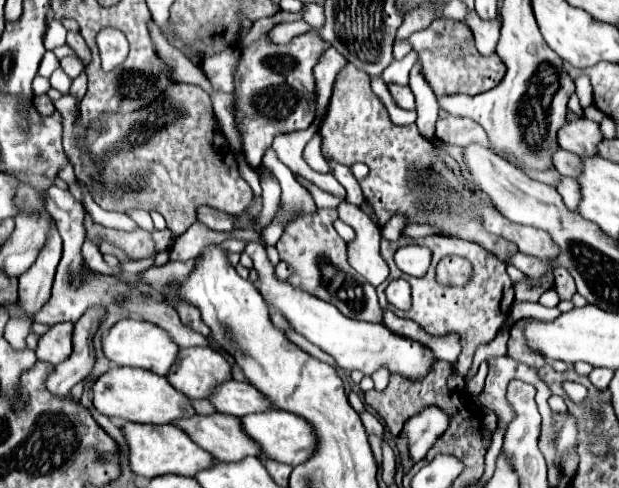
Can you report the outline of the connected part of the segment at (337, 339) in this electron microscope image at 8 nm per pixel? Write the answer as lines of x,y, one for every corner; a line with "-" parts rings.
247,242
243,252
247,252
251,256
251,260
255,262
255,270
259,272
259,284
261,284
259,290
261,290
265,302
269,306
279,308
297,334
305,336
309,342
319,346
323,352
331,354
337,360
339,368
349,370
349,372
359,370
367,376
371,376
379,368
387,368
391,374
399,374
407,380
421,380
429,374
429,370
437,362
435,354
421,342
399,336
399,334
391,332
385,324
355,322
355,320
343,316
333,304
323,302
309,292
293,288
289,282
277,280
273,274
273,266
267,260
265,248
259,242

